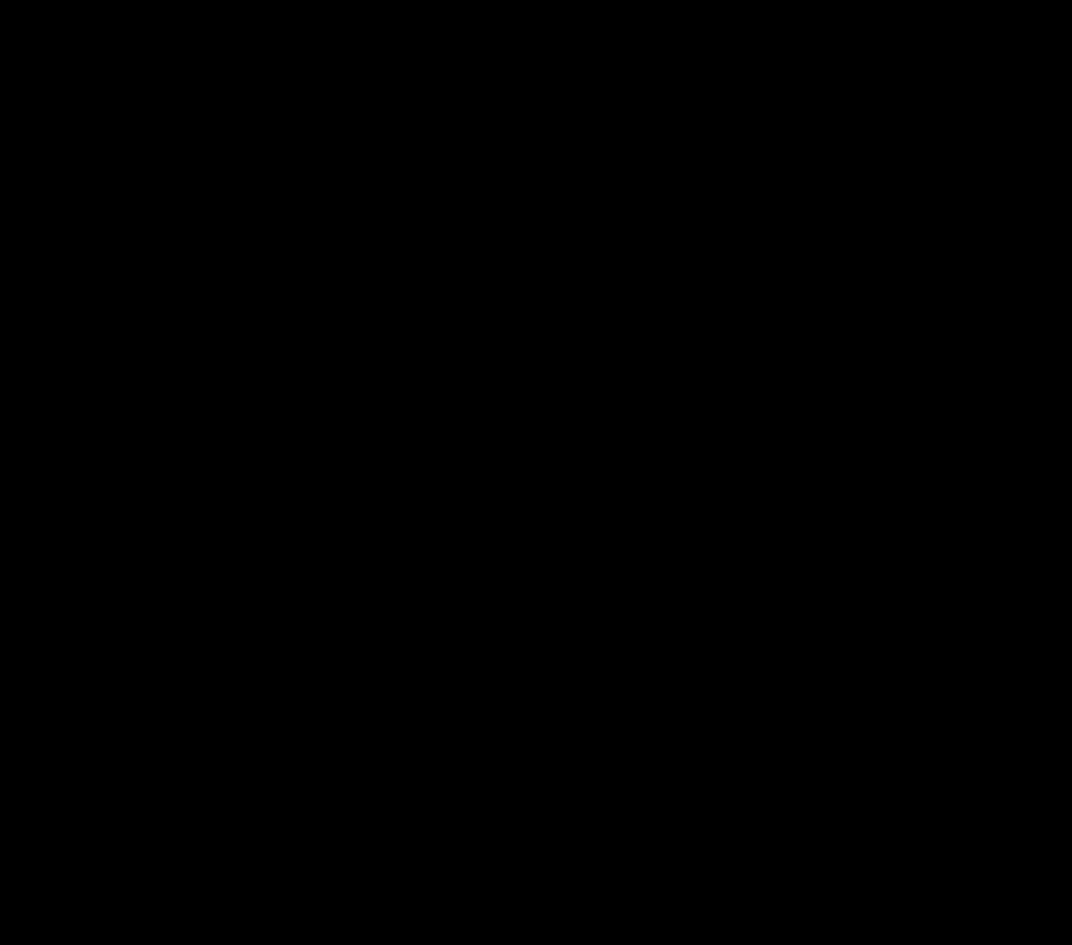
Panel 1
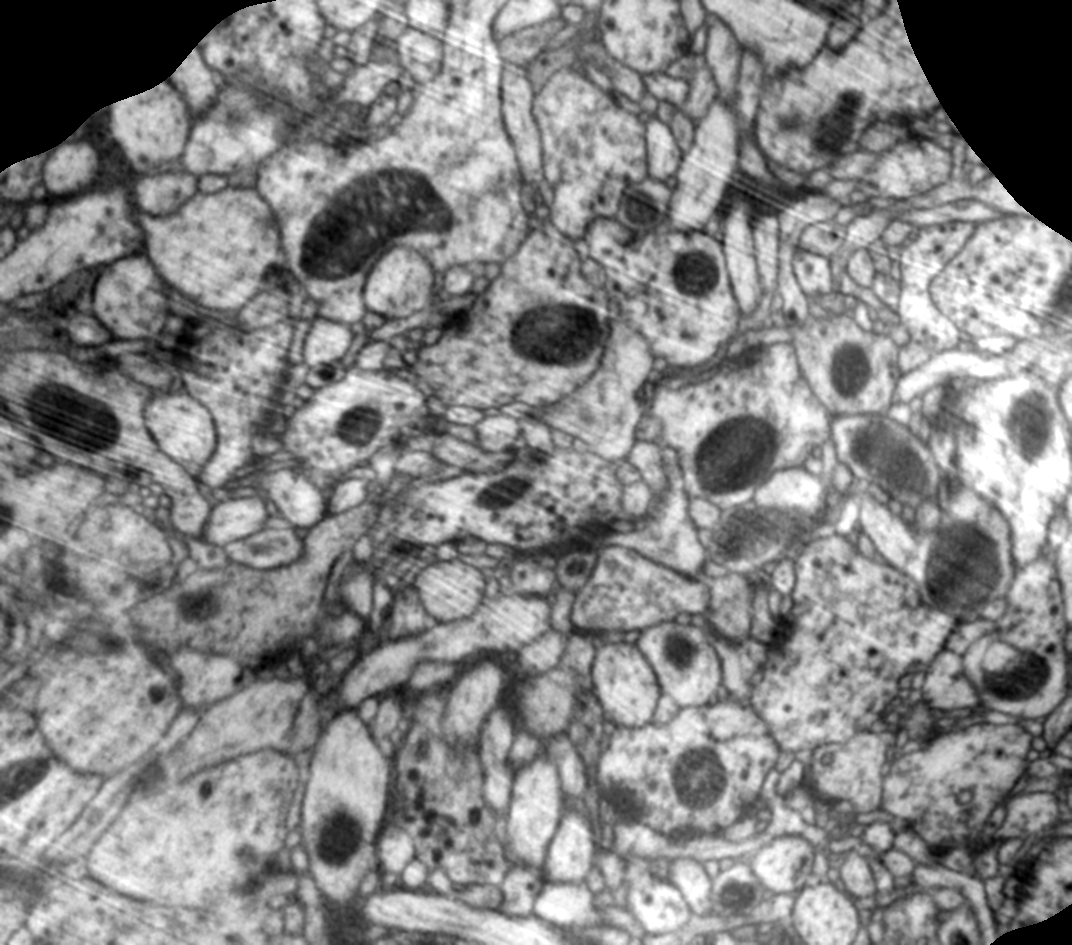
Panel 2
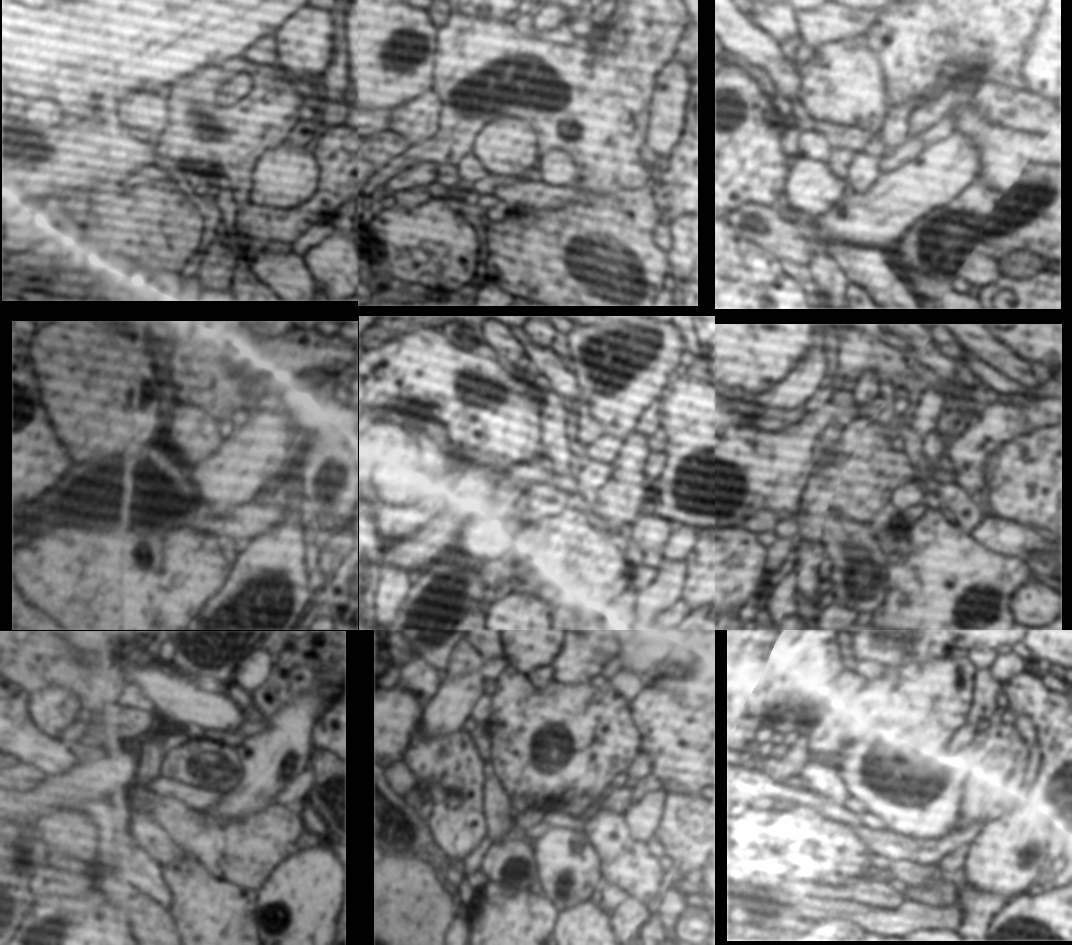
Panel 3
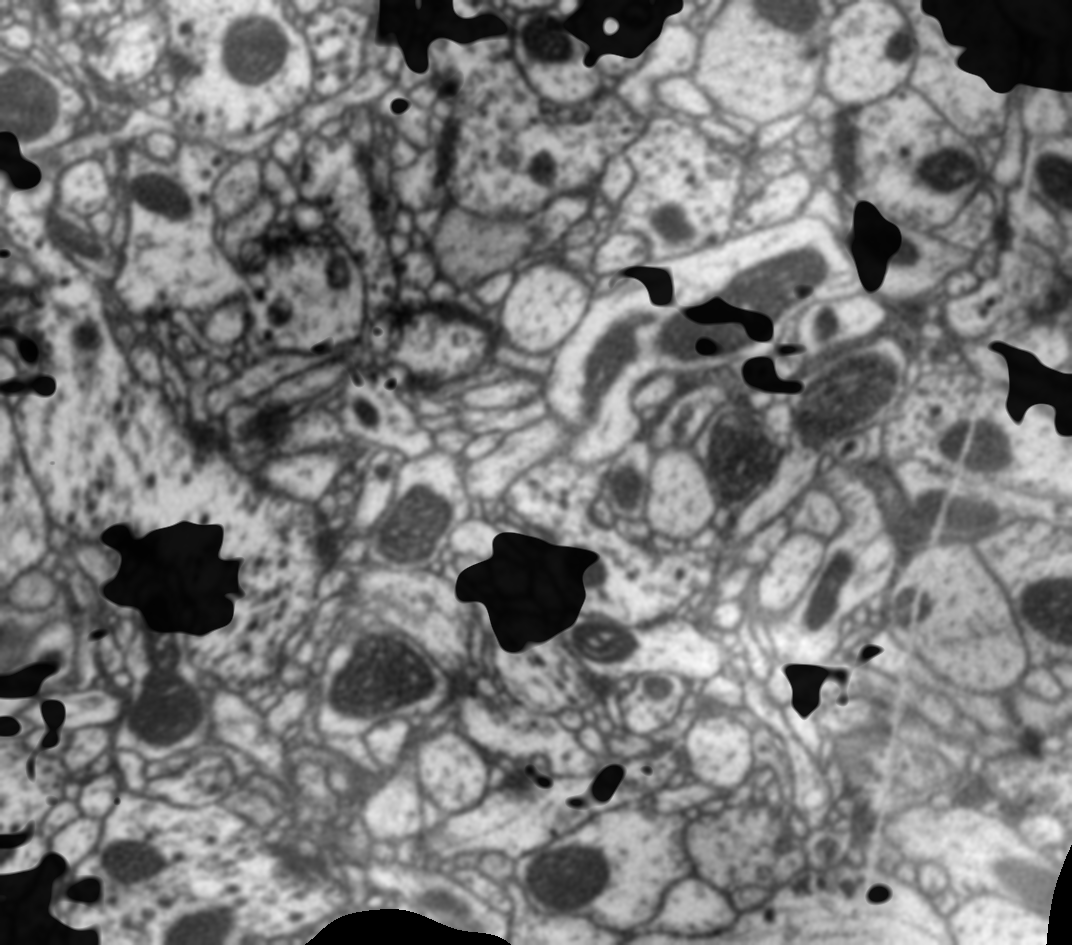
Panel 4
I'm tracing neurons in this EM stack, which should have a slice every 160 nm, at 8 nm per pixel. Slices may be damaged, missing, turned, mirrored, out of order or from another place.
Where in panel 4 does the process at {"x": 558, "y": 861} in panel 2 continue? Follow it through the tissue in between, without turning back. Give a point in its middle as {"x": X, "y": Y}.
{"x": 622, "y": 250}

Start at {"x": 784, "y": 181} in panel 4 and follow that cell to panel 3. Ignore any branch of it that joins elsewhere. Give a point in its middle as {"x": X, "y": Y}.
{"x": 383, "y": 727}

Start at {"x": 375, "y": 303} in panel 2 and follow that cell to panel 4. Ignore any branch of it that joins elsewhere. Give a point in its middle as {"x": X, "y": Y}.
{"x": 451, "y": 770}

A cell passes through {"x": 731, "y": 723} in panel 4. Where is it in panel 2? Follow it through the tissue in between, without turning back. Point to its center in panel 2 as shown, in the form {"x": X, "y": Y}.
{"x": 182, "y": 425}

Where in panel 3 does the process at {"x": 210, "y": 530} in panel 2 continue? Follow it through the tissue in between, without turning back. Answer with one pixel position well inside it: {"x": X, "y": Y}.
{"x": 288, "y": 274}

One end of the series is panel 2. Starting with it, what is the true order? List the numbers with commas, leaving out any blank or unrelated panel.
2, 3, 4

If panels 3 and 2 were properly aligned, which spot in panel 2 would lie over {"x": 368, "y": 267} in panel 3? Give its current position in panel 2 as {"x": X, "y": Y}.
{"x": 335, "y": 457}

